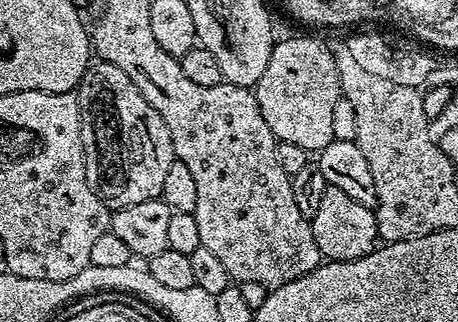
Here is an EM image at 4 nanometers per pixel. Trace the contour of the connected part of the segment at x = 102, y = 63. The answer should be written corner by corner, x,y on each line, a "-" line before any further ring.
96,59
88,64
77,95
89,186
112,210
160,199
165,173
176,160
169,126
165,126
161,114
145,102
141,90
129,82
129,74
117,70
108,60

